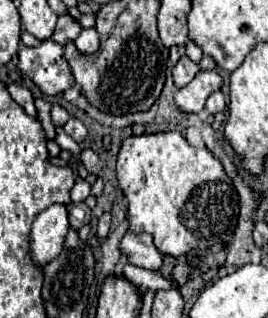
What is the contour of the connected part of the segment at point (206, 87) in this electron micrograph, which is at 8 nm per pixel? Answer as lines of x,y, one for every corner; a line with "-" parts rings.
217,69
199,71
189,85
185,85
175,93
175,103
179,105
179,109
187,113
199,113
205,107
207,97
213,91
219,91
221,87
223,87
223,77
219,75

